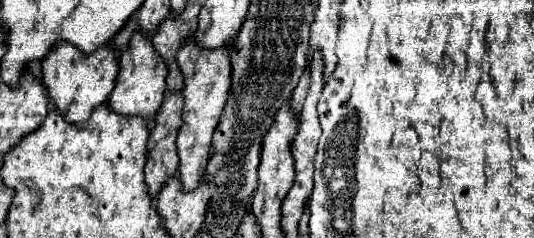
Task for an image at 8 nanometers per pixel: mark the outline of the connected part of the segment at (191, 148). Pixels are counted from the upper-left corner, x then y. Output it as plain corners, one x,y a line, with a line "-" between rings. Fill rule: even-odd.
188,39
180,51
178,51
178,67
184,75
184,109
182,109
182,125
176,137
180,167
178,177
184,191
194,191
200,185
200,175
204,173
204,167
210,157
210,141
212,133
220,121
224,103
228,99
230,91
230,51
232,47
222,47
218,51
202,51
196,41

